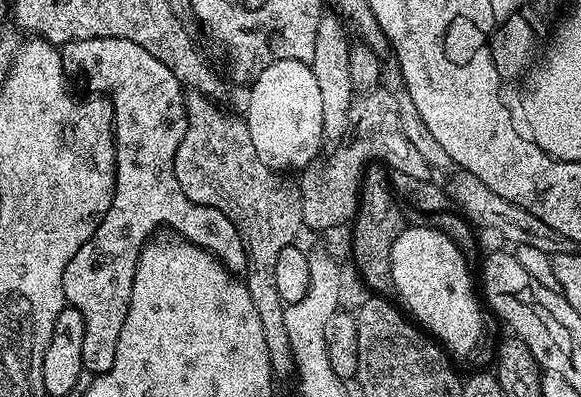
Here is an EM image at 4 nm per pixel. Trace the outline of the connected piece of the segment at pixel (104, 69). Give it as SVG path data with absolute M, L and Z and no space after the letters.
M113 37L65 43L62 44L61 54L64 71L80 71L93 90L111 98L111 107L115 110L113 201L109 205L109 213L105 213L101 225L97 225L93 237L89 237L89 241L85 241L85 245L81 245L77 253L73 253L73 261L65 265L63 278L64 300L70 306L76 307L85 321L85 345L81 345L81 361L84 372L94 377L101 373L109 373L109 369L113 369L113 357L117 357L117 337L121 337L121 325L125 325L125 313L129 313L129 297L133 293L133 273L137 273L139 250L152 235L160 229L176 231L193 245L220 259L232 273L246 272L247 254L233 221L229 221L225 213L189 201L189 197L181 193L181 185L177 185L177 145L181 145L181 137L185 137L187 128L187 95L177 77L173 77L173 73L169 73L169 69L165 69L165 65L161 65L157 57L145 53L141 45L133 45L133 41L121 41Z

